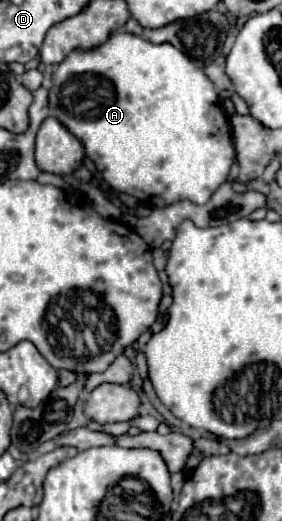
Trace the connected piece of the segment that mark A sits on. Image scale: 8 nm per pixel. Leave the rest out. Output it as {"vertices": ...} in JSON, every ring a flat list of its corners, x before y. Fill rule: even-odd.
{"vertices":[[113,33,103,45,91,51,73,51,61,65,57,65,57,71,53,73,53,85,49,89,49,105,51,105,51,115,57,117,75,137,81,139,87,157,95,163,97,171,103,175,103,179,119,193,127,193,137,197,139,201,147,201,157,207,171,205,175,201,189,199,197,205,207,203,207,199,213,195,213,191,227,181,229,169,235,161,235,149,231,141,231,127,229,121,219,105,219,95,215,91,215,85,209,81,209,77,203,73,203,69,195,67,179,49,175,49,169,43,155,45,151,41,145,41,143,37,131,35,131,33]]}

